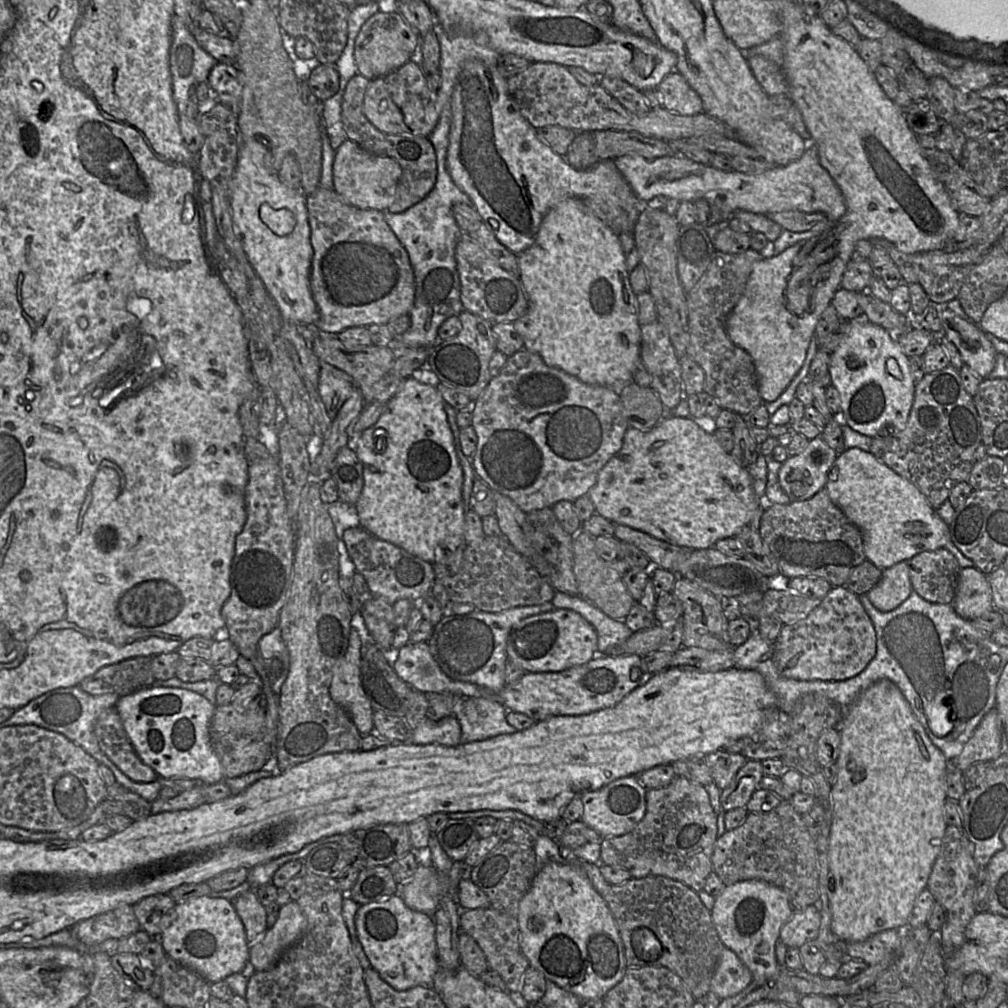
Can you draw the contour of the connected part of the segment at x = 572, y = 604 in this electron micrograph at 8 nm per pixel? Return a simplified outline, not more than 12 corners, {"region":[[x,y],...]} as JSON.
{"region":[[555,591],[556,609],[579,613],[595,628],[598,655],[633,634],[581,596]]}

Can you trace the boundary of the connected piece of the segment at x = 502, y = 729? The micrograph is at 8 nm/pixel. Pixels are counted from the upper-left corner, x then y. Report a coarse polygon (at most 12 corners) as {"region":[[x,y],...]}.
{"region":[[497,698],[461,699],[461,743],[517,731]]}

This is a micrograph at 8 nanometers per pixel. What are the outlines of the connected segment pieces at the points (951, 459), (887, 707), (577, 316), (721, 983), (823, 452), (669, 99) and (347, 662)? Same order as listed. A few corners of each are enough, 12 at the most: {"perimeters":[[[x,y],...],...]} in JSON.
{"perimeters":[[[959,370],[915,385],[870,453],[937,510],[968,480],[981,423]],[[881,679],[845,711],[831,930],[905,930],[950,763]],[[567,198],[518,254],[524,349],[615,391],[641,359],[619,236]],[[724,947],[710,984],[720,1000],[743,991],[751,971]],[[821,436],[789,457],[779,483],[791,501],[825,487],[838,453]],[[677,71],[657,90],[662,107],[680,115],[704,113],[700,96]],[[351,627],[346,653],[333,667],[329,693],[358,732],[374,732],[361,685],[361,646]]]}

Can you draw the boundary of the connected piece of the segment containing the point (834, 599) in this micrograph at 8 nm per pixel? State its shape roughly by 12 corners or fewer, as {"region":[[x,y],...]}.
{"region":[[833,587],[782,627],[786,678],[842,681],[876,651],[858,594]]}

